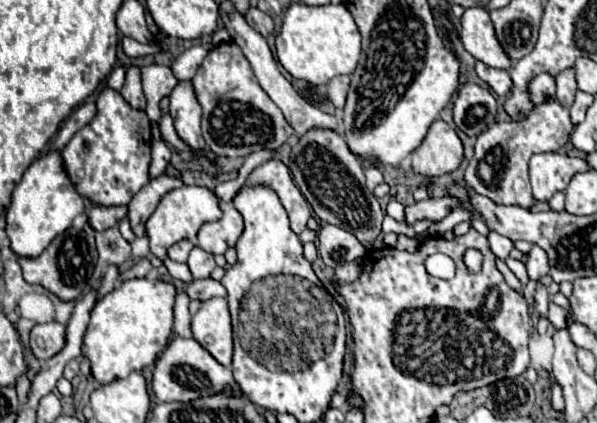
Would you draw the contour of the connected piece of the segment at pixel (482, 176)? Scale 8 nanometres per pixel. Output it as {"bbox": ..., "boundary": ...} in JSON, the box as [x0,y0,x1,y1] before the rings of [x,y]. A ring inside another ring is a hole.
{"bbox":[464,99,574,205],"boundary":[[[550,99],[538,105],[528,117],[520,121],[502,121],[494,123],[490,129],[478,135],[476,155],[470,161],[464,179],[474,187],[478,195],[486,195],[494,203],[502,205],[534,205],[534,197],[528,181],[528,161],[530,155],[542,151],[558,151],[570,139],[574,125],[570,121],[568,109],[564,109],[556,99]]]}

